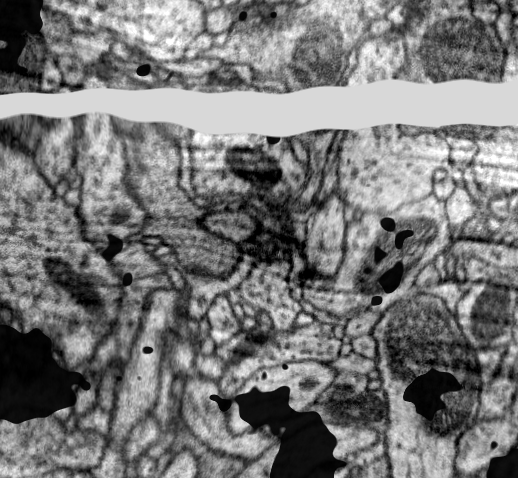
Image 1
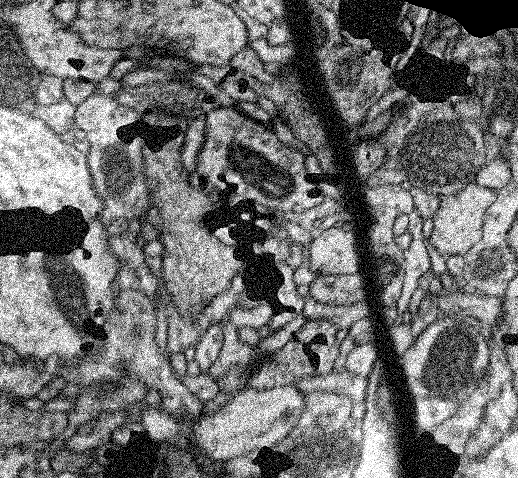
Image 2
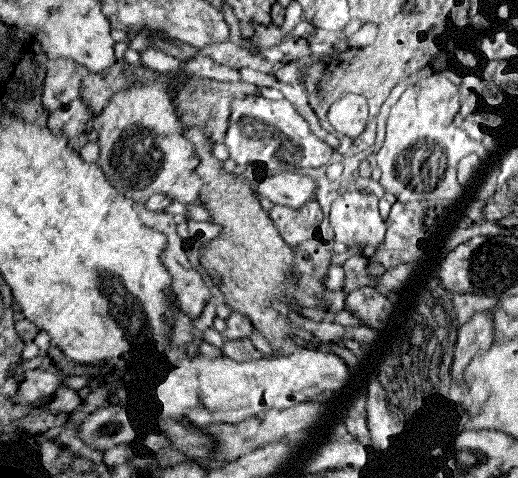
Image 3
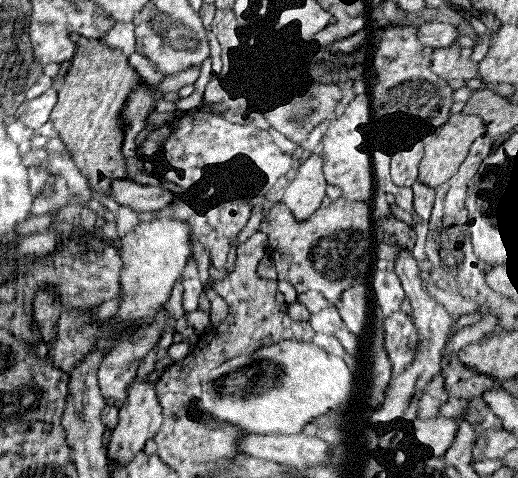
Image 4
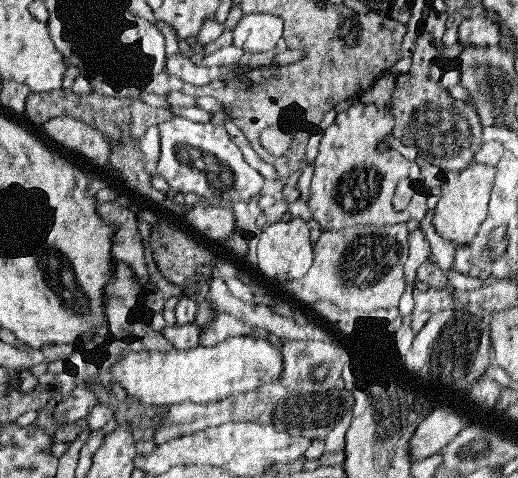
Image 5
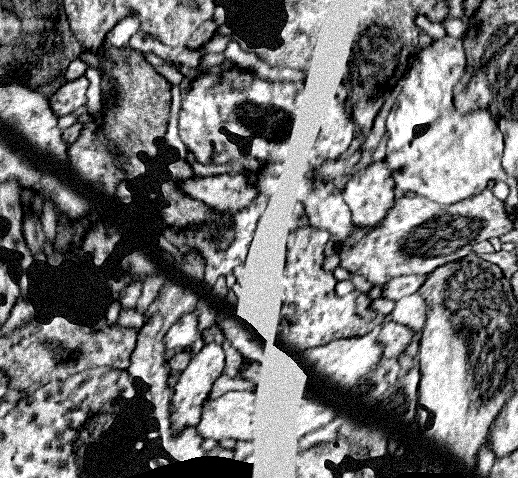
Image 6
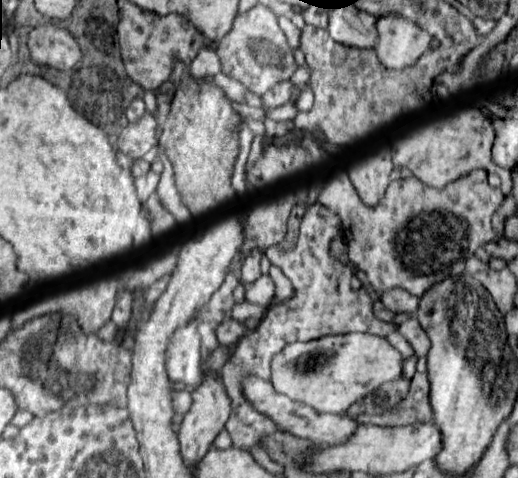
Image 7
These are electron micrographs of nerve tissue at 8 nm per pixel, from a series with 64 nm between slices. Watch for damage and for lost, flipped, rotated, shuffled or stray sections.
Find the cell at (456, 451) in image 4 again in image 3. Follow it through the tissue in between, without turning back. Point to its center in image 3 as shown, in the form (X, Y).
(476, 456)

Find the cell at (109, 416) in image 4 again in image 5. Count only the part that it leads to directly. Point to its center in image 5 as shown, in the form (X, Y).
(96, 421)

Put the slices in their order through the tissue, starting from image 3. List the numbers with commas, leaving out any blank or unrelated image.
3, 5, 2, 1, 6, 7, 4

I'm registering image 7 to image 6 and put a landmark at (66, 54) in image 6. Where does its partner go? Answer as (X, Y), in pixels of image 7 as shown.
(123, 92)

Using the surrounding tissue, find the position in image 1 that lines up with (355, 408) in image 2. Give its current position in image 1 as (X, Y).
(372, 378)

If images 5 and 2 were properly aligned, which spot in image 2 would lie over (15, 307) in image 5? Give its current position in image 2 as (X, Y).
(23, 335)

